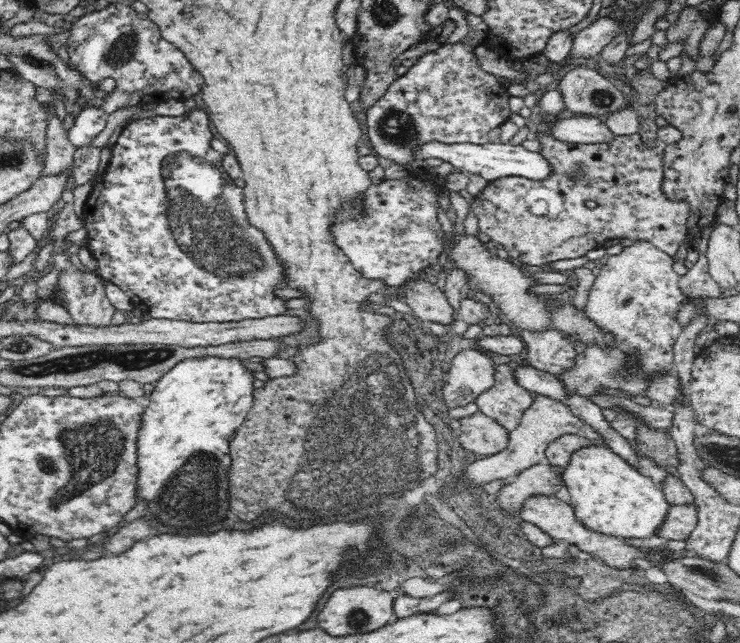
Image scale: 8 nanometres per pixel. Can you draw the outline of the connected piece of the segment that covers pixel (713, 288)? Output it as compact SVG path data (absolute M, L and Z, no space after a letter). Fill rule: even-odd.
M702 254L698 257L693 267L679 278L680 290L688 297L706 296L717 298L724 294L722 285L718 284L709 273L707 256Z

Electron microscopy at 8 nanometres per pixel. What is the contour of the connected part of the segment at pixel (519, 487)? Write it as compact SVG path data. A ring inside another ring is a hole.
M549 461L536 463L522 470L511 481L502 483L502 488L496 493L495 502L502 513L520 510L523 502L532 495L554 495L563 484L562 466L553 466ZM550 467L551 471L550 471ZM554 469L557 470L554 475Z

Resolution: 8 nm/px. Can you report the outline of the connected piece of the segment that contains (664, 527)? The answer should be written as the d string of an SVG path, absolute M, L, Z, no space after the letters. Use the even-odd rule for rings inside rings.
M696 504L671 506L666 516L657 530L657 535L668 540L686 540L697 525Z

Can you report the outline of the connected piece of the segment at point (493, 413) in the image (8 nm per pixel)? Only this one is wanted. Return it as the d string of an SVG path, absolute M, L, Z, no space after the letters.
M501 364L495 366L495 383L486 392L479 394L475 398L478 411L496 422L499 422L509 433L517 426L520 426L521 416L525 410L533 403L532 394L530 391L522 388L514 378L515 366Z

